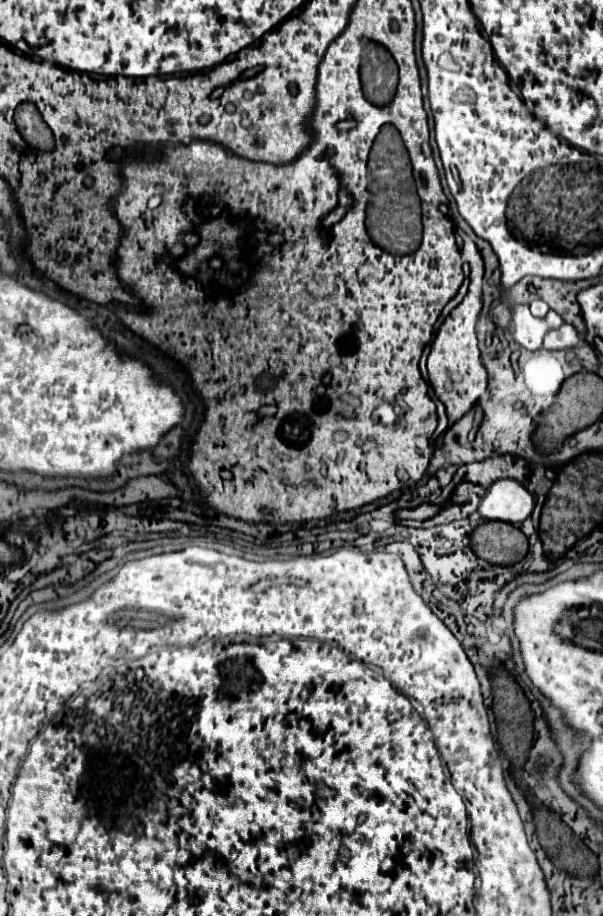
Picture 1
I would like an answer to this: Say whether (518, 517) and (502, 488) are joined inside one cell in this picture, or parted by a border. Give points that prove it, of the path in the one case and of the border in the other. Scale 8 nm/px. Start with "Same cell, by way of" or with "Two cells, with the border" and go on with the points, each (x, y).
Same cell, by way of (515, 503)

